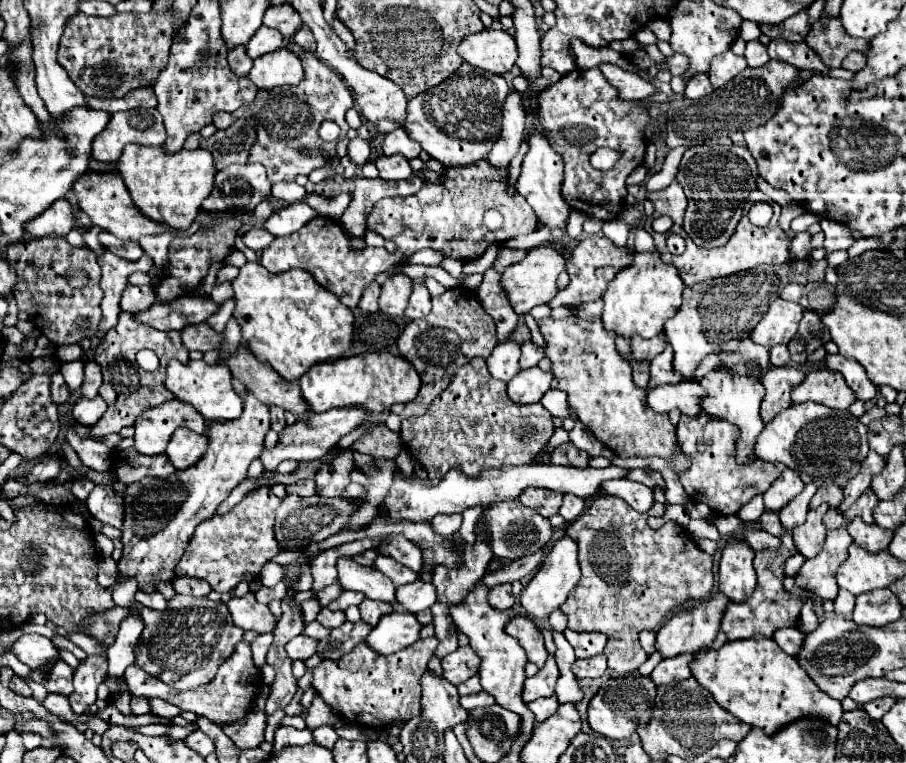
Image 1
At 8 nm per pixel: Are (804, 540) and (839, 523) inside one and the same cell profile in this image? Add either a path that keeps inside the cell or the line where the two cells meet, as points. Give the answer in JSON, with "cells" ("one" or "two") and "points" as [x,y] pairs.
{"cells":"two","points":[[827,530],[824,526],[823,519],[826,517],[827,511],[830,508]]}

